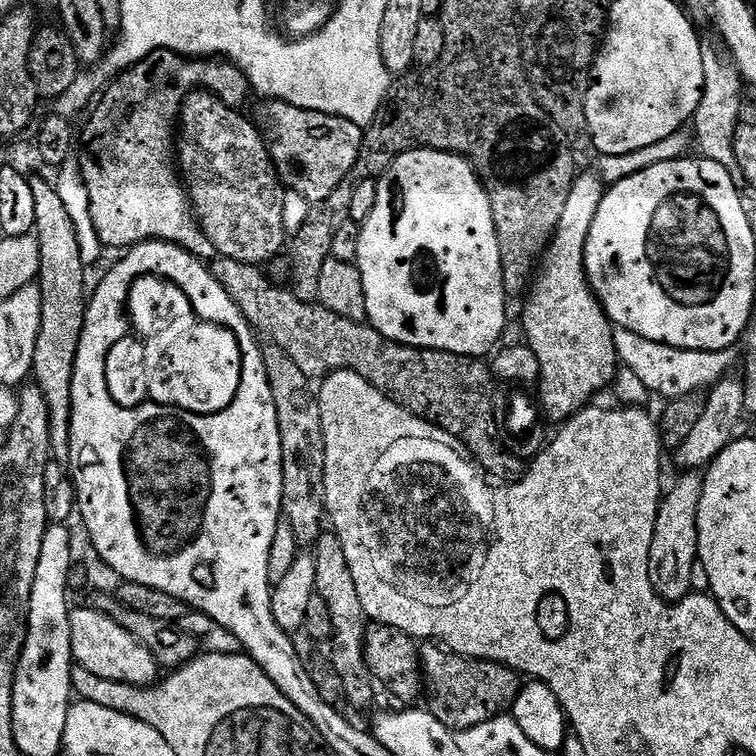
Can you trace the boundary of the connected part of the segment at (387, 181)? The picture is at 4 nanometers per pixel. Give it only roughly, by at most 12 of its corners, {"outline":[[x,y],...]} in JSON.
{"outline":[[419,148],[360,225],[367,323],[487,357],[510,316],[490,198]]}

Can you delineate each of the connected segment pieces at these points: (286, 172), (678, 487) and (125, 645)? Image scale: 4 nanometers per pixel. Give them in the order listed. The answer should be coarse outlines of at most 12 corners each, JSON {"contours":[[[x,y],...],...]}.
{"contours":[[[268,98],[254,120],[285,189],[322,204],[365,129]],[[688,470],[652,524],[650,582],[663,600],[693,591],[704,477]],[[71,609],[72,658],[116,684],[146,688],[158,665],[118,622]]]}

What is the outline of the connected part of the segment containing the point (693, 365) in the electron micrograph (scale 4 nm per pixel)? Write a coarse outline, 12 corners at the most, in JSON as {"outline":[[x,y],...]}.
{"outline":[[616,328],[619,363],[668,400],[731,373],[731,351],[675,348]]}

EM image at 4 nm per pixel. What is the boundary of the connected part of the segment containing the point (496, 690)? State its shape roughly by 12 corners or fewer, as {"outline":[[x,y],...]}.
{"outline":[[436,642],[419,658],[427,711],[457,733],[505,715],[521,673]]}

